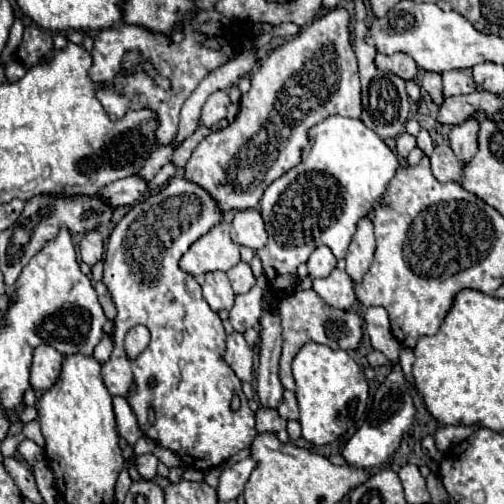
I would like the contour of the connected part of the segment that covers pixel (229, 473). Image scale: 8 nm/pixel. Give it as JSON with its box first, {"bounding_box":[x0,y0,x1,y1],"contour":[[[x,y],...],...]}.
{"bounding_box":[217,457,257,501],"contour":[[[247,457],[235,465],[231,465],[227,471],[221,473],[219,477],[219,487],[217,487],[217,497],[221,501],[233,501],[245,491],[245,483],[249,481],[251,471],[257,467],[255,459]]]}

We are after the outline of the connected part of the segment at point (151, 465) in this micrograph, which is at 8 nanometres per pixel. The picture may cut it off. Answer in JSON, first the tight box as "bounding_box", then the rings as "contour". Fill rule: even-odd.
{"bounding_box":[135,453,159,479],"contour":[[[147,453],[147,455],[139,455],[137,457],[135,467],[137,467],[137,471],[139,471],[139,475],[143,479],[153,479],[155,473],[157,473],[157,463],[159,463],[157,457],[153,453]]]}

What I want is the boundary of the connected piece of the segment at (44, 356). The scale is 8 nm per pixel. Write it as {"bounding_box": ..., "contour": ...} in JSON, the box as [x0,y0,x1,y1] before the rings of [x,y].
{"bounding_box":[31,345,63,391],"contour":[[[39,345],[33,353],[33,365],[31,365],[31,387],[37,391],[47,391],[51,385],[55,385],[59,377],[63,355],[53,349],[51,345]]]}

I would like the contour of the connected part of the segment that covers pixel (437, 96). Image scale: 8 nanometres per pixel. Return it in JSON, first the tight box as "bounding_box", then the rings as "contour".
{"bounding_box":[421,71,443,105],"contour":[[[425,71],[423,77],[421,77],[421,87],[431,95],[431,99],[441,105],[443,97],[441,97],[441,75],[439,73],[431,73],[431,71]]]}

